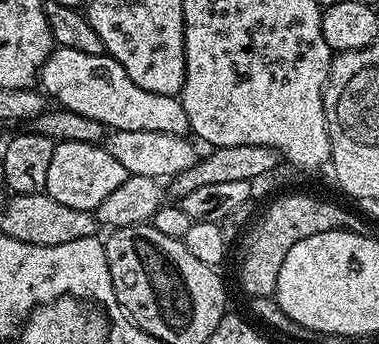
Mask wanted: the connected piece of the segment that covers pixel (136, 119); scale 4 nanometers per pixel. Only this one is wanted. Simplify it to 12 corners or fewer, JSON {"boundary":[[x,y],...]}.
{"boundary":[[55,47],[40,88],[107,130],[190,132],[108,55]]}

